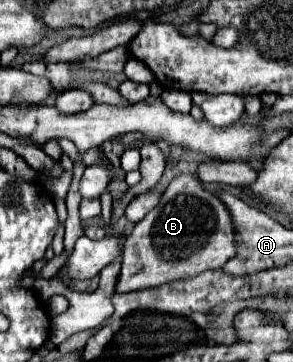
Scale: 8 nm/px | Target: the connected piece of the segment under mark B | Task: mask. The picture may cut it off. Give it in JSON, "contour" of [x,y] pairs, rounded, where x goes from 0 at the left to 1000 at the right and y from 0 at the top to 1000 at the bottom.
{"contour":[[[611,481],[577,503],[549,558],[427,657],[420,735],[392,801],[447,807],[645,768],[672,751],[754,740],[802,702],[802,619],[782,575],[693,514],[672,481]]]}

